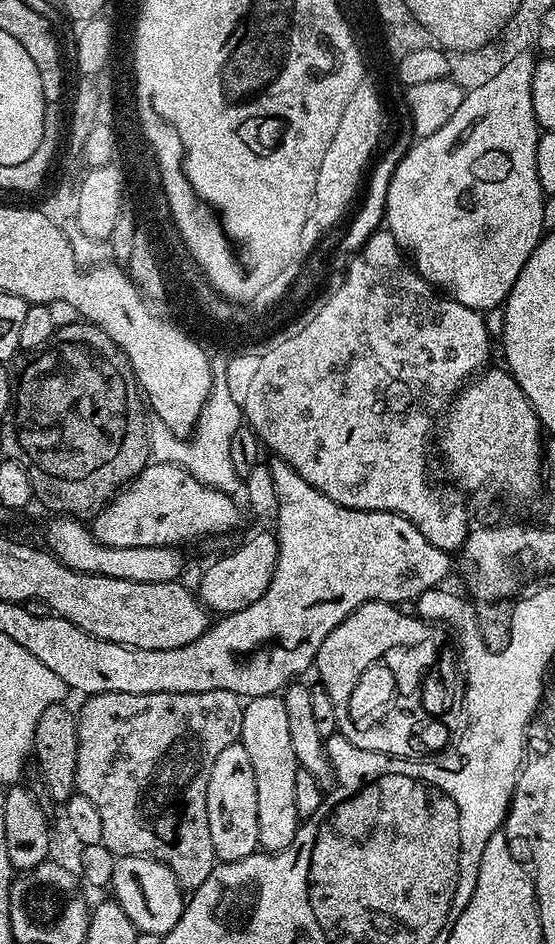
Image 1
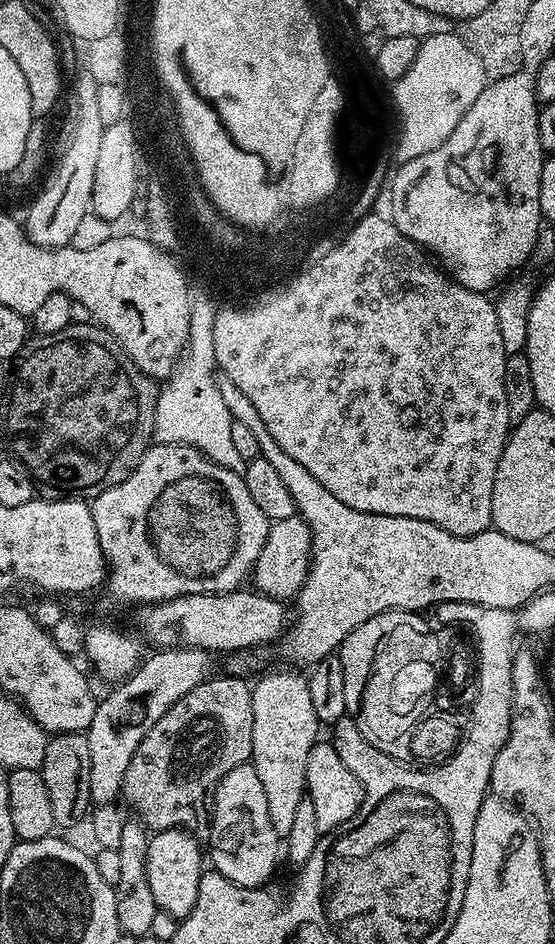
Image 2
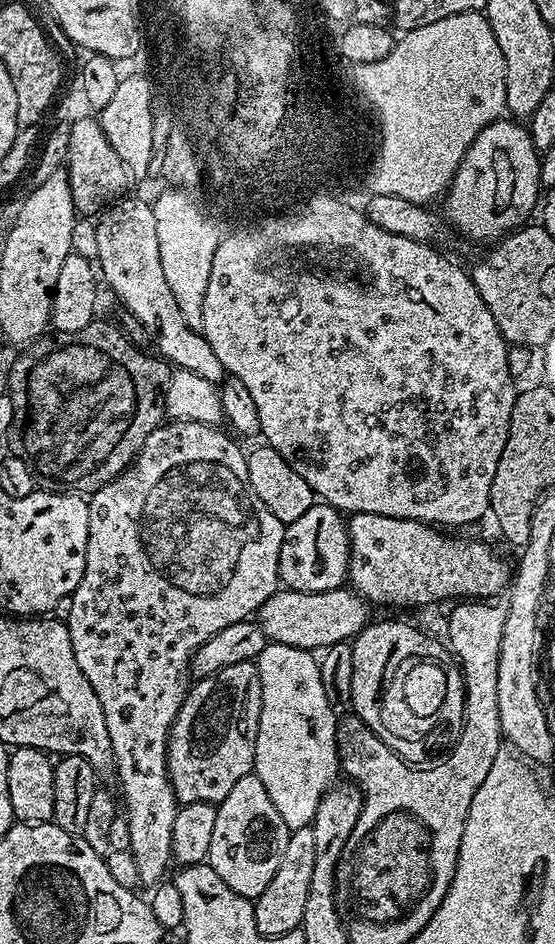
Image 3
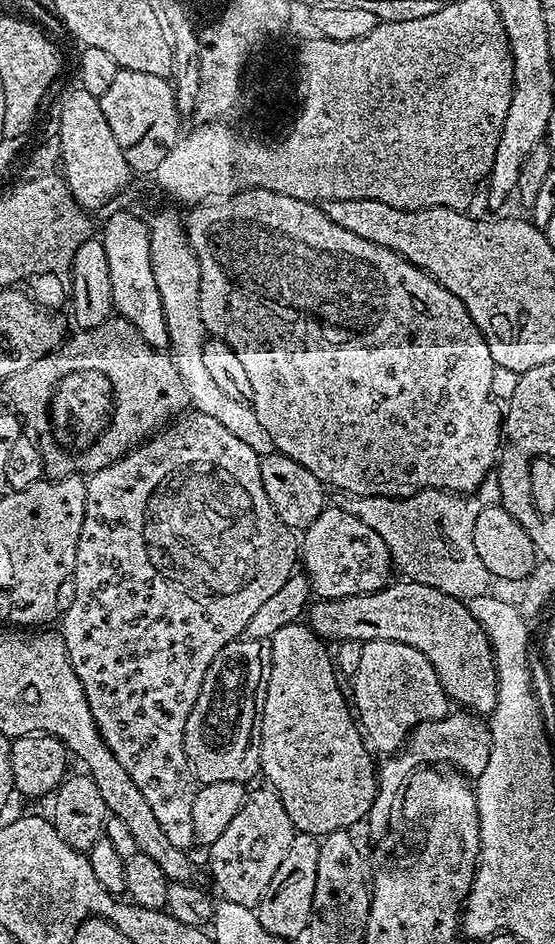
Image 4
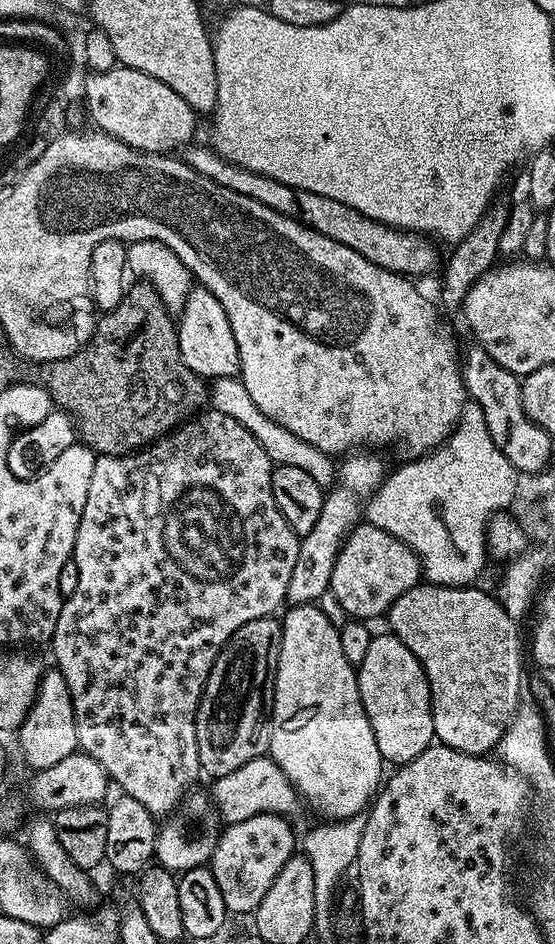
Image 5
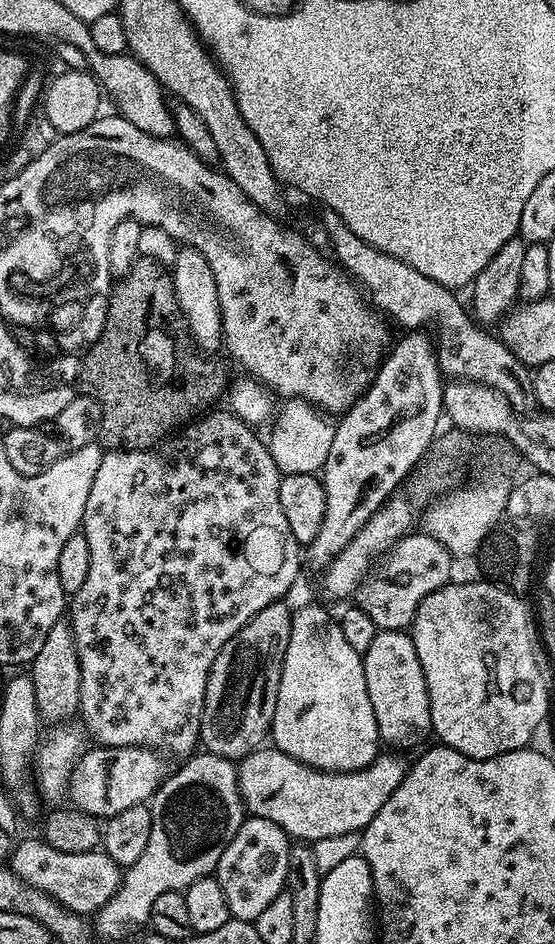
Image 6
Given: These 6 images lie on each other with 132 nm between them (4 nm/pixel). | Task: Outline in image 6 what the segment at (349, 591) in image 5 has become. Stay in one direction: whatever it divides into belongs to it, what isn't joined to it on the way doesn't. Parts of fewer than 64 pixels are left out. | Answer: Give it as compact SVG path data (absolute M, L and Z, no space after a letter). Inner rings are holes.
M423 530L413 531L384 553L378 567L360 585L355 603L370 614L378 630L399 632L411 629L412 619L422 600L453 579L452 564L453 556L440 542Z

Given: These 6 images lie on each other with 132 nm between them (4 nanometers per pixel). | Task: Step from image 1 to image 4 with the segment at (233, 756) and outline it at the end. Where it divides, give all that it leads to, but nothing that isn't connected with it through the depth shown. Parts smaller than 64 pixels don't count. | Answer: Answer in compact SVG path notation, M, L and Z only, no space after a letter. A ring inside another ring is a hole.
M271 786L256 788L245 795L242 810L234 814L230 826L222 830L222 838L218 838L207 849L208 868L212 871L212 880L223 899L238 902L238 906L255 909L256 903L266 894L266 885L286 853L290 851L290 842L294 842L297 830L290 822L290 814L286 814L286 806L282 806L282 798Z

